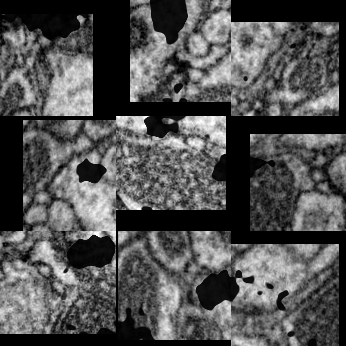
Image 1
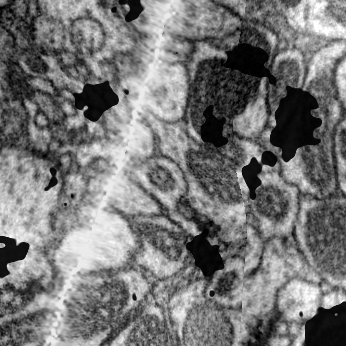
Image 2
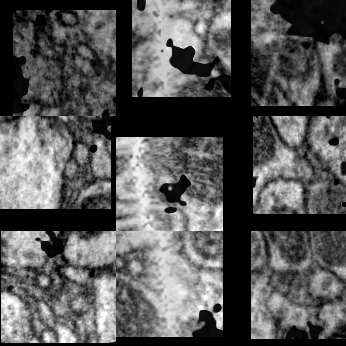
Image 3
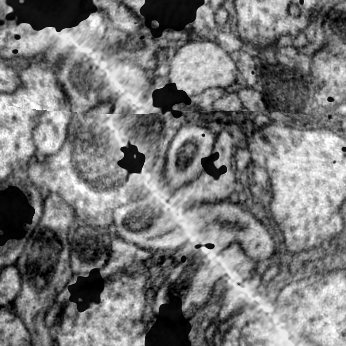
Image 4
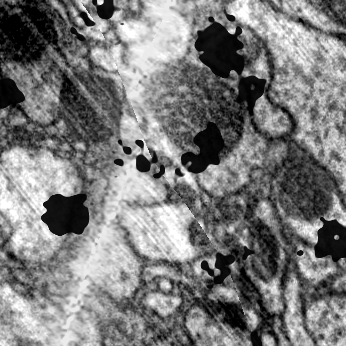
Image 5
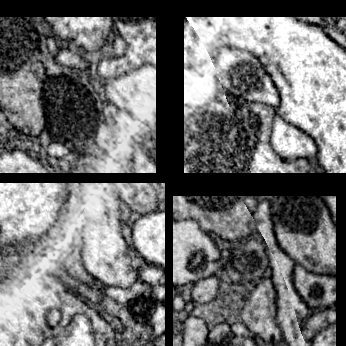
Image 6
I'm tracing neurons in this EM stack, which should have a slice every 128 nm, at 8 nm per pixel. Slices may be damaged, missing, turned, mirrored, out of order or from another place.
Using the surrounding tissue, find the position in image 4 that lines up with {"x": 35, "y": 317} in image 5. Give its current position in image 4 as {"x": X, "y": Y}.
{"x": 295, "y": 296}

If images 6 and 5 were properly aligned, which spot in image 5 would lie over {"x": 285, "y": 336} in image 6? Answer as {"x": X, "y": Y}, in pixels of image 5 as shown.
{"x": 277, "y": 280}

